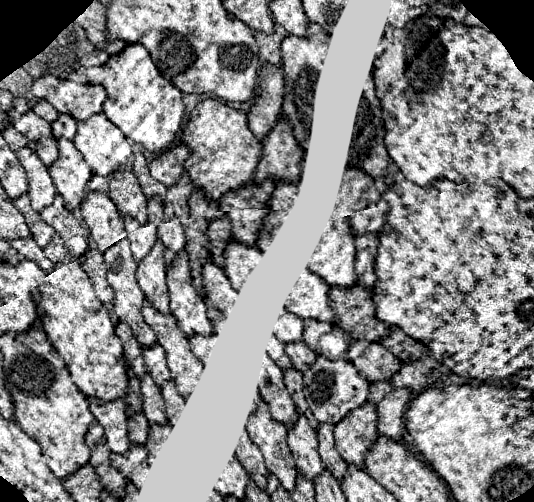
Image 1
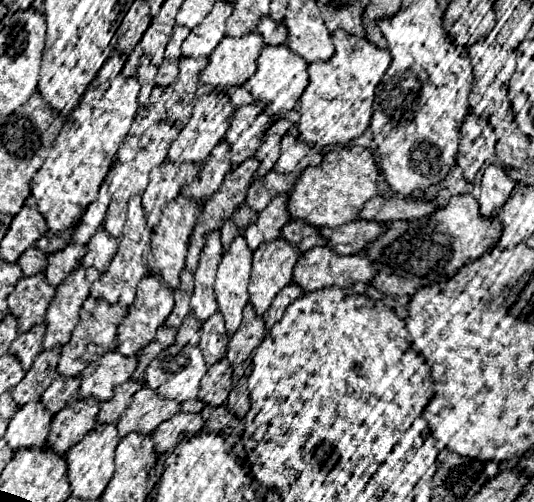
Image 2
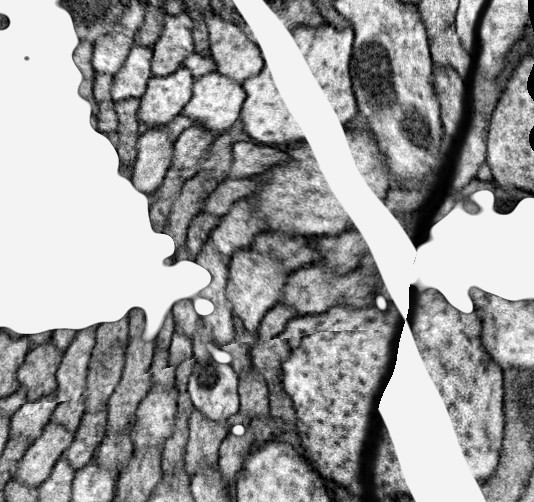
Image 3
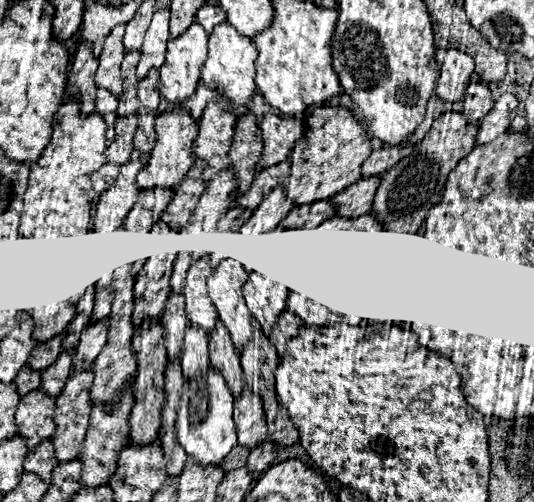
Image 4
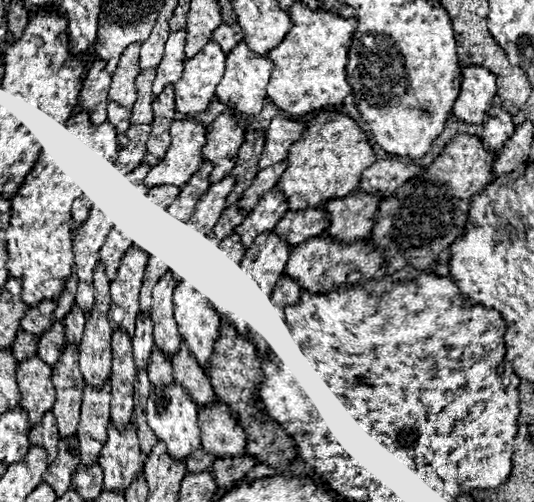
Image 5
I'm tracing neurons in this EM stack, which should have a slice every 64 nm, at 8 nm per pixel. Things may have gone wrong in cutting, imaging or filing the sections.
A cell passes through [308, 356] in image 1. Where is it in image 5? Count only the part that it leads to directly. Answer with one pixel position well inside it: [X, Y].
[160, 370]

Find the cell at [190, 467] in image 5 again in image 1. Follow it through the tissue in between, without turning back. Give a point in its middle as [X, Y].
[381, 390]

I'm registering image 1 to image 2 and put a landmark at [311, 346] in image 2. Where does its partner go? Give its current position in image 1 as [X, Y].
[429, 265]

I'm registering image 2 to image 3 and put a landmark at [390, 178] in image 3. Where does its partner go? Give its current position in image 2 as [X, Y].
[374, 194]

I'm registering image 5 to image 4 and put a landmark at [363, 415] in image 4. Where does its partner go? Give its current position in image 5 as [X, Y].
[387, 401]

